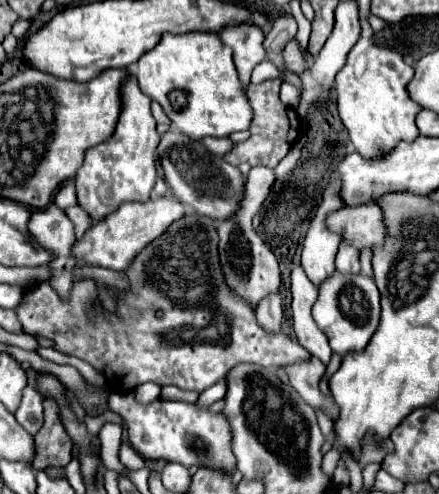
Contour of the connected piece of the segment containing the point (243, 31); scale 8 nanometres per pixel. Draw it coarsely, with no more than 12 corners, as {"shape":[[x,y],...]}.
{"shape":[[255,24],[219,32],[233,48],[243,90],[255,64],[265,60],[263,32]]}

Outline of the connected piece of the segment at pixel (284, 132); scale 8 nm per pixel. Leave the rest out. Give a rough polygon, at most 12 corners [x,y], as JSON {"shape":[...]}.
{"shape":[[279,78],[249,86],[251,138],[227,164],[275,168],[301,134]]}

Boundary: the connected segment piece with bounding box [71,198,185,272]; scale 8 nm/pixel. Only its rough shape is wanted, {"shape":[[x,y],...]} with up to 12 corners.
{"shape":[[175,198],[125,202],[73,242],[73,260],[123,272],[185,214]]}

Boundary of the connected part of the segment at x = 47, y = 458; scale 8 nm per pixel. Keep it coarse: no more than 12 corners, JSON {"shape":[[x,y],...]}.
{"shape":[[43,400],[45,422],[35,434],[33,468],[67,466],[69,440],[59,408]]}

